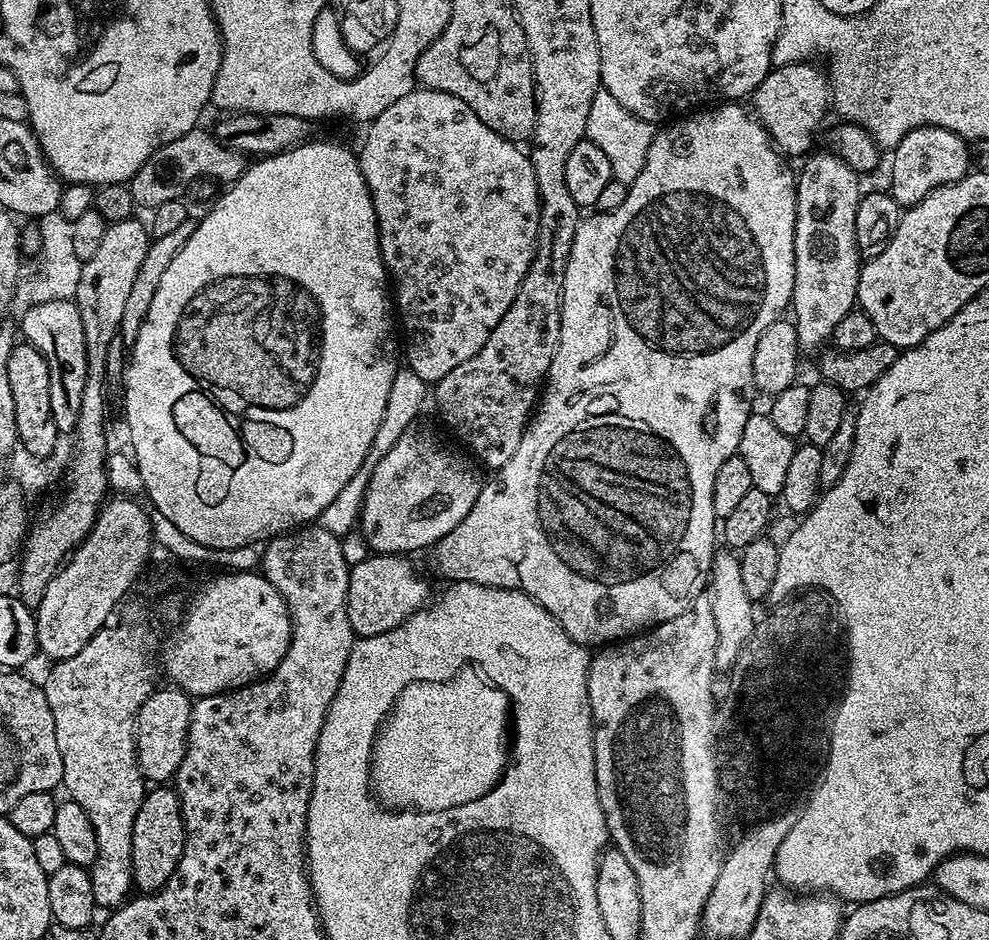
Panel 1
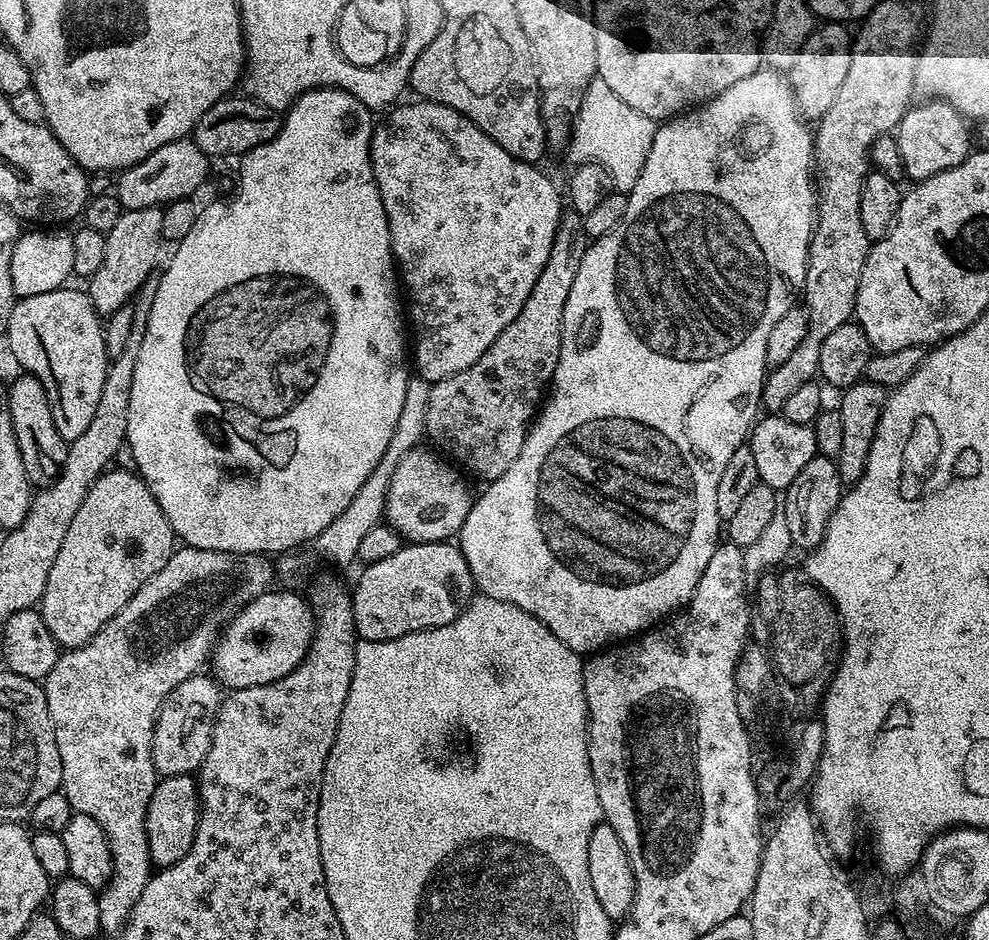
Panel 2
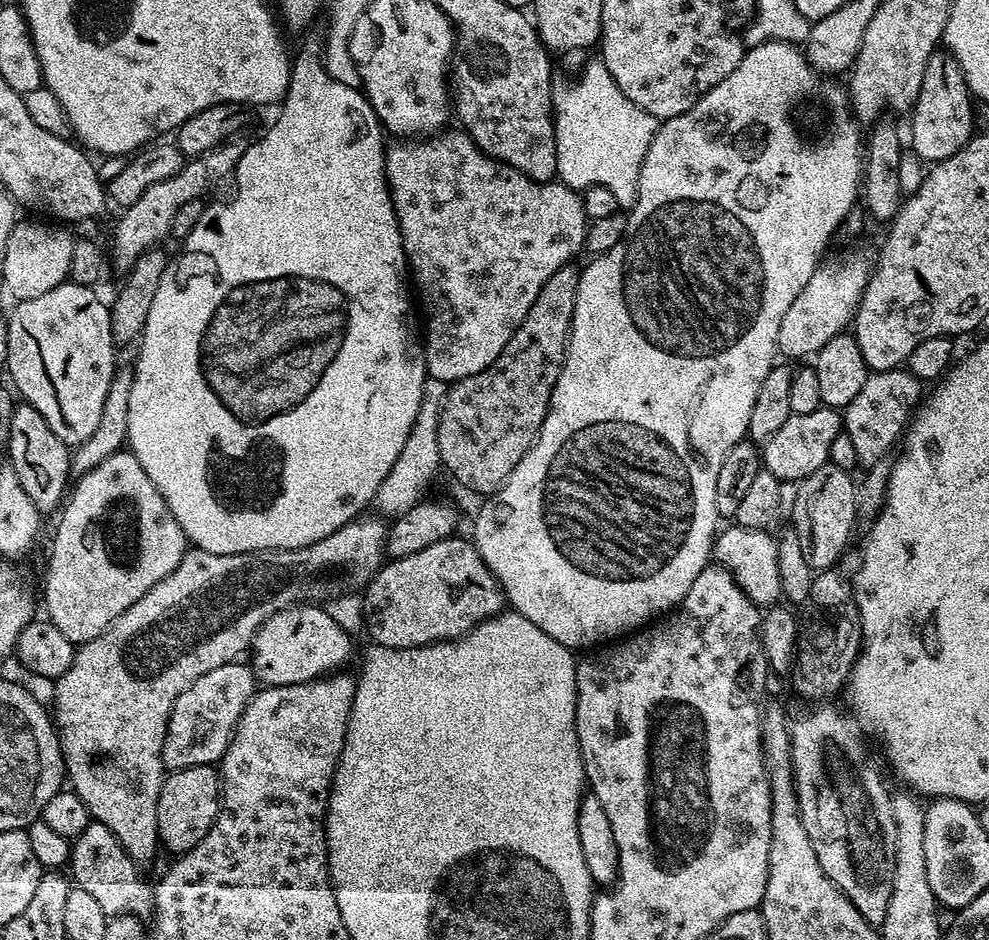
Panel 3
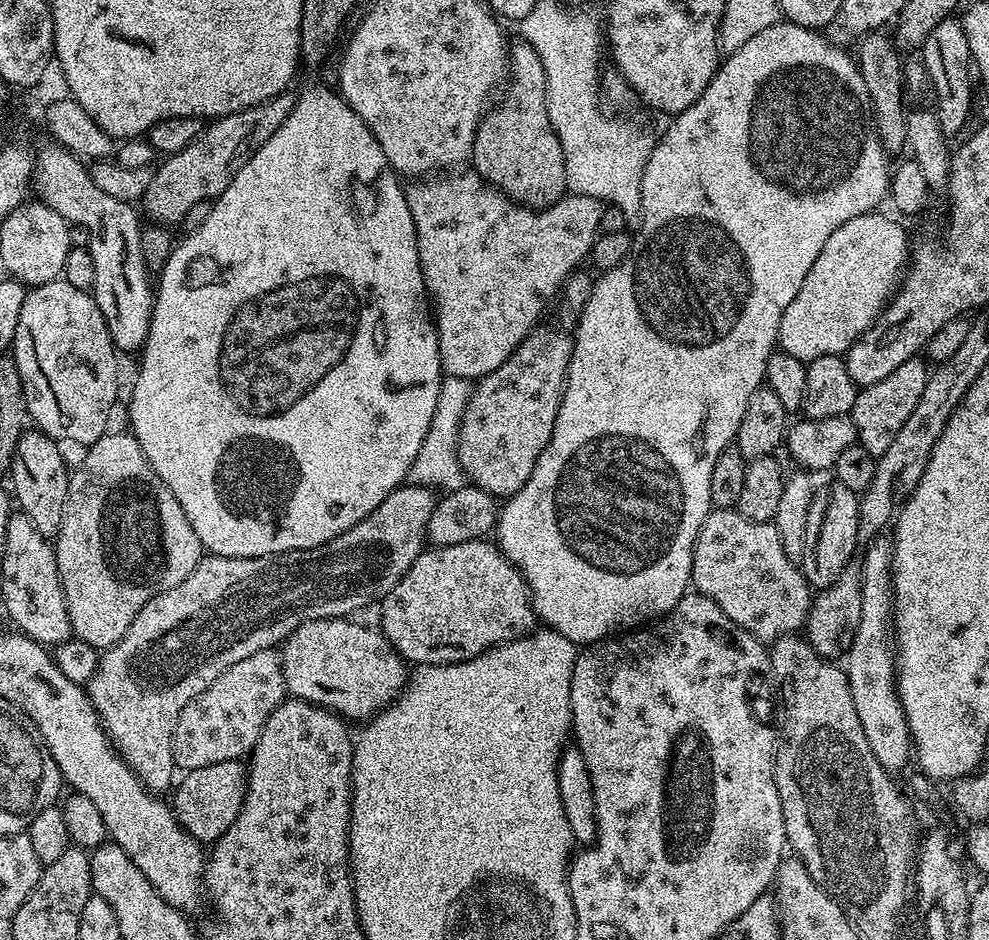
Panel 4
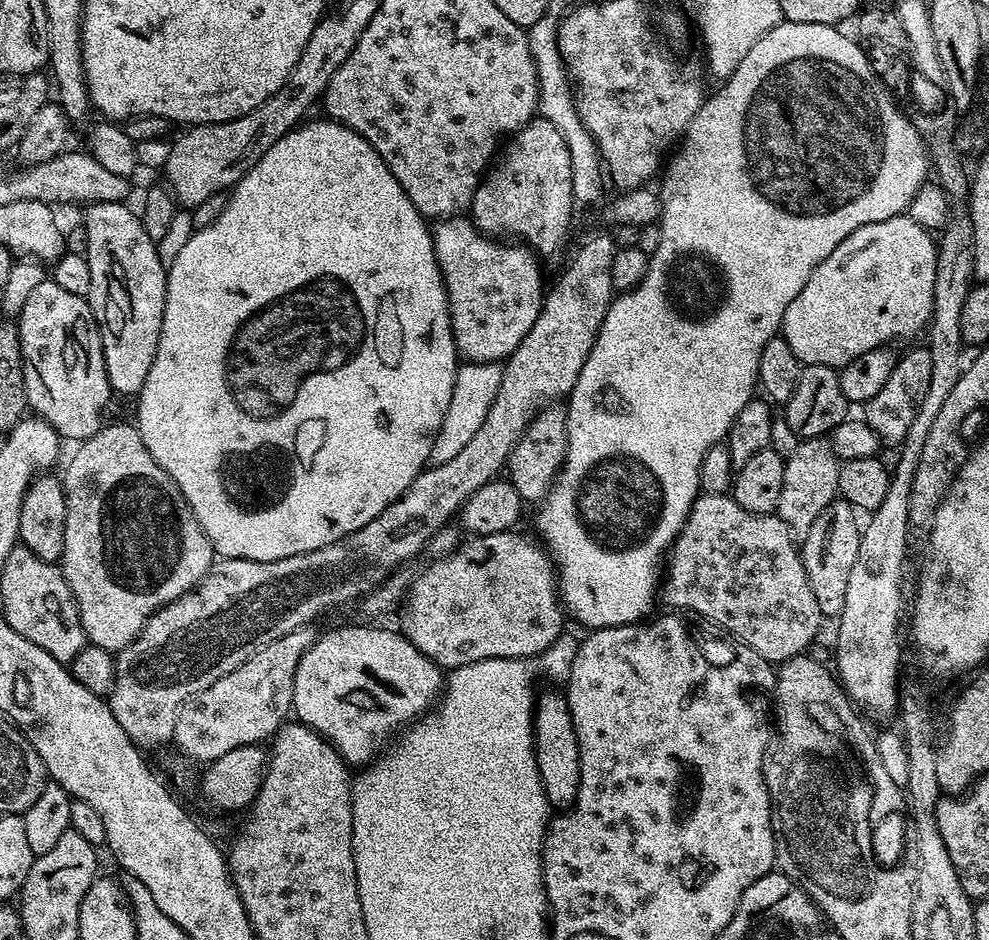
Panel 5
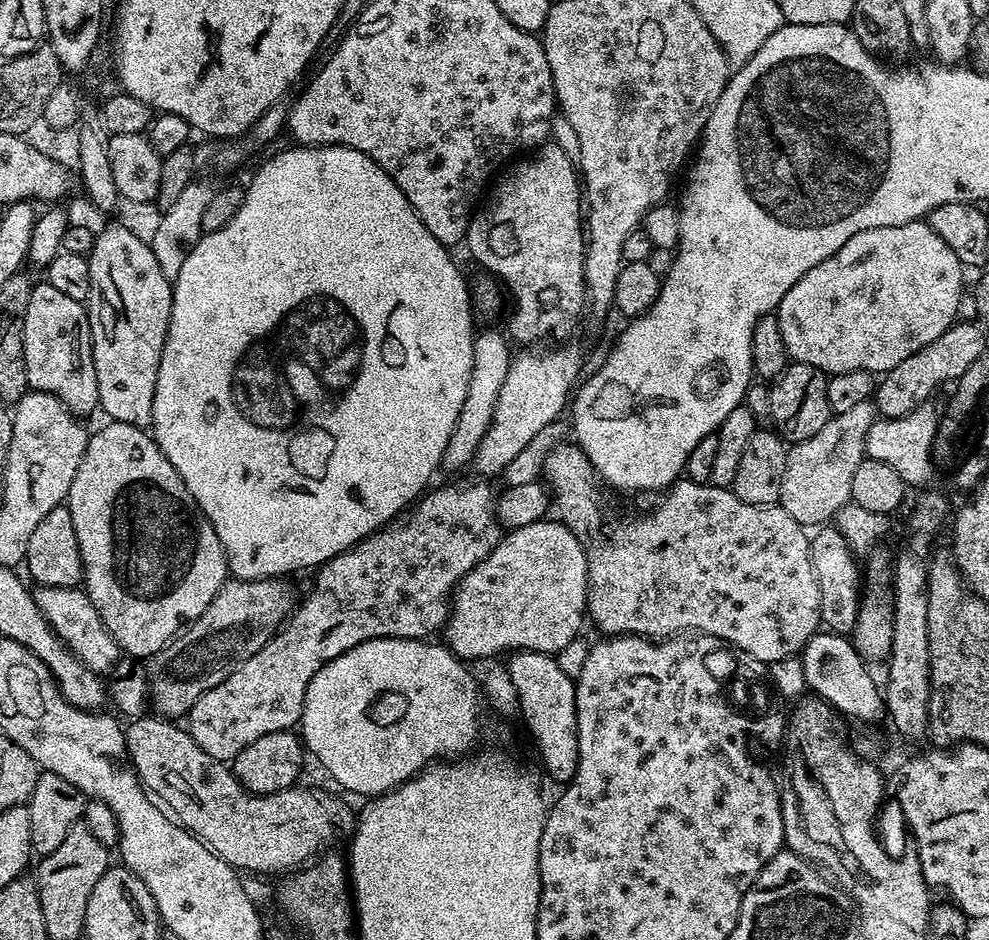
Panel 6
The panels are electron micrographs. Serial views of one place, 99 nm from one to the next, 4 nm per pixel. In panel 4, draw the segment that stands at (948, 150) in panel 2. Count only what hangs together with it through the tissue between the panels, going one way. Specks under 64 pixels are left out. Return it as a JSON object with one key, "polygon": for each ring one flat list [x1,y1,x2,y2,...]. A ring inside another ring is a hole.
{"polygon":[[956,18,938,22,938,26,934,26,934,30,930,30,930,34,924,39,923,52,922,61,936,92,934,111,940,119,941,130,946,134,952,134,967,122,968,115,972,112,973,73,970,71,972,55,970,46,966,42,963,23]]}

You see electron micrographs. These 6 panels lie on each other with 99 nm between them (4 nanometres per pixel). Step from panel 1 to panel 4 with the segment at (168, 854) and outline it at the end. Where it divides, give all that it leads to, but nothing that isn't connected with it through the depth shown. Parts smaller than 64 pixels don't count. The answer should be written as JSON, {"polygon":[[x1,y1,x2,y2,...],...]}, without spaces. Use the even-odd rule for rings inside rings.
{"polygon":[[240,760,189,768,179,777,171,793,170,807,186,834,194,837,201,846,211,846,218,838,222,838,222,834,226,834,226,830,230,830,234,818,238,818,238,810,242,810,245,787,246,768]]}

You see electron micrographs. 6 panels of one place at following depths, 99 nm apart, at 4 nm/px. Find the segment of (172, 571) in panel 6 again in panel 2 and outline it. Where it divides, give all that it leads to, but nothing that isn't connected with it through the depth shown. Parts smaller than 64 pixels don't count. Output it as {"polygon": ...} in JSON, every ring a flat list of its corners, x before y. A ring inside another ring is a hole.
{"polygon":[[113,467,103,472,90,486,82,506,78,506,78,514,74,514,74,522,70,522,70,530,66,530,66,538,62,538,62,546,54,558,54,566,50,566,50,578,46,578,46,590,38,605,40,616,46,622,46,630,54,634,56,643,61,649,80,648,98,630,102,630,115,618,118,610,134,598,134,594,147,580,154,578,174,551,174,533,166,514,162,514,162,506,150,494,146,482,135,471,123,472]]}

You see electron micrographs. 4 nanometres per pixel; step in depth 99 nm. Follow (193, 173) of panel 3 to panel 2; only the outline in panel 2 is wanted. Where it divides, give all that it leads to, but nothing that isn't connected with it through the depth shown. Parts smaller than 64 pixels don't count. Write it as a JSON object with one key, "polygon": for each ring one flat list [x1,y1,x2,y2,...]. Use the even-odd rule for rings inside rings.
{"polygon":[[130,208,121,211,114,230,107,232,104,241,106,242,106,254,102,258,102,266,98,266,96,273,87,281,86,291,88,297,92,299,94,310,99,312,101,317,107,318,135,297,161,263,161,209],[156,263,158,263,157,268]]}

